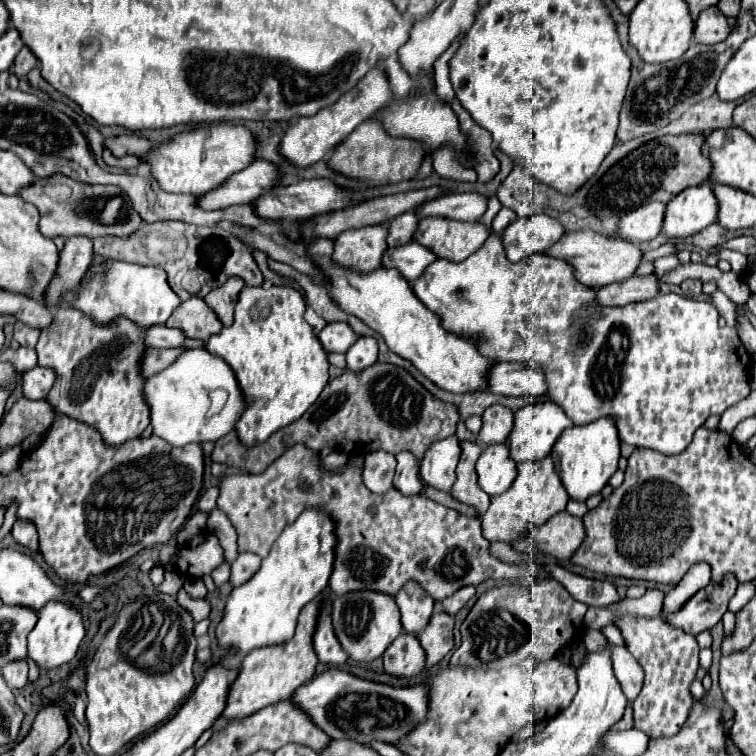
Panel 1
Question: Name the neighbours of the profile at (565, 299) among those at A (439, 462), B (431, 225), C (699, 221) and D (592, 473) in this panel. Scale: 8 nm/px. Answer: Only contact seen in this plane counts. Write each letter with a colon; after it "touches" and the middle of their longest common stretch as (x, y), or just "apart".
A: apart
B: touches (467, 257)
C: apart
D: touches (600, 418)

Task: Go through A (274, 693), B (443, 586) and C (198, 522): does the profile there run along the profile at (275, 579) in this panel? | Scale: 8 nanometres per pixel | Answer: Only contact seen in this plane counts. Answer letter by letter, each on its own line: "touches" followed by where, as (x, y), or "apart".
A: touches (294, 630)
B: touches (335, 532)
C: apart

